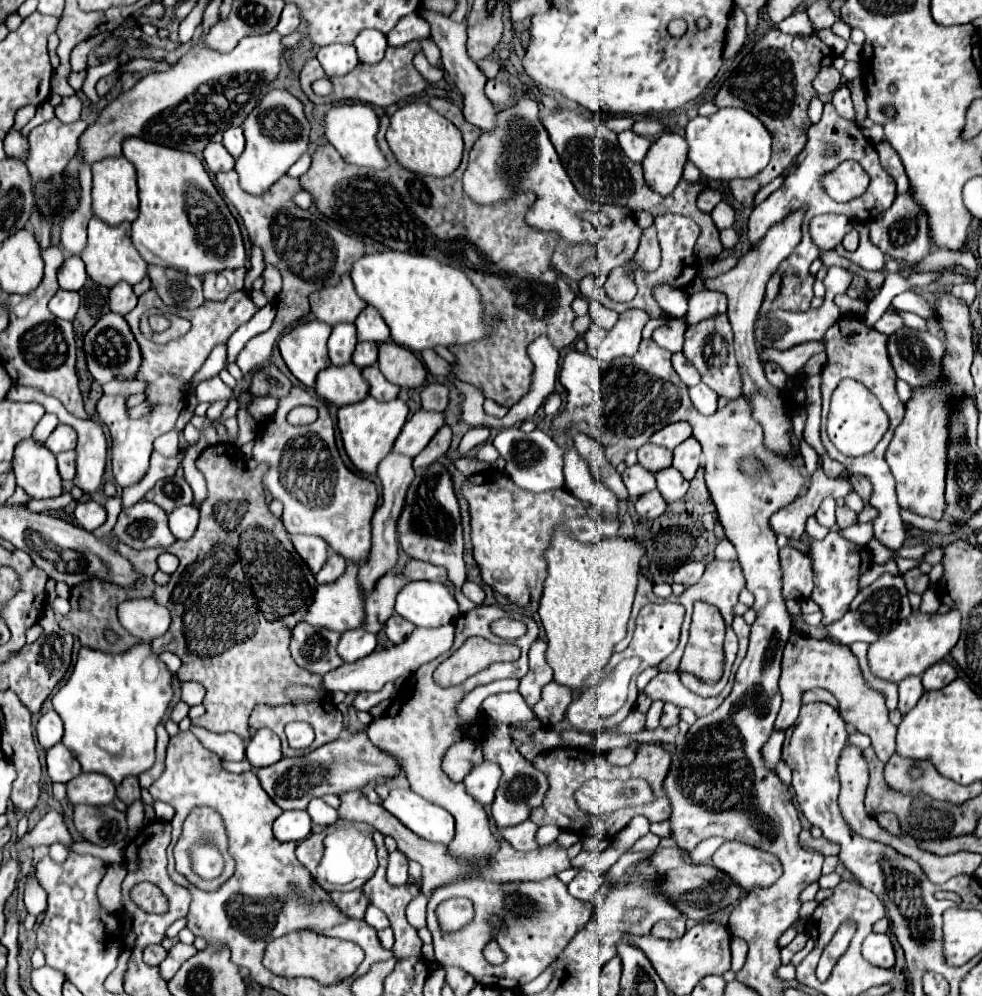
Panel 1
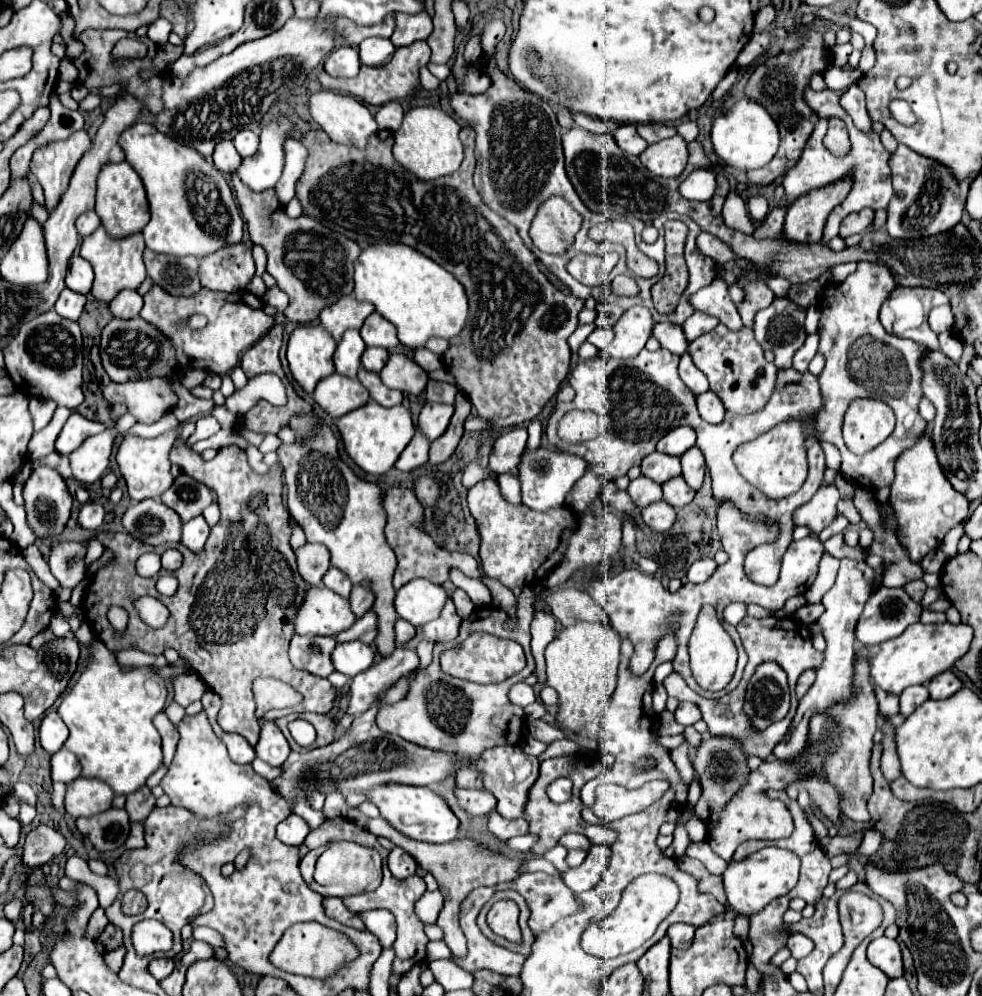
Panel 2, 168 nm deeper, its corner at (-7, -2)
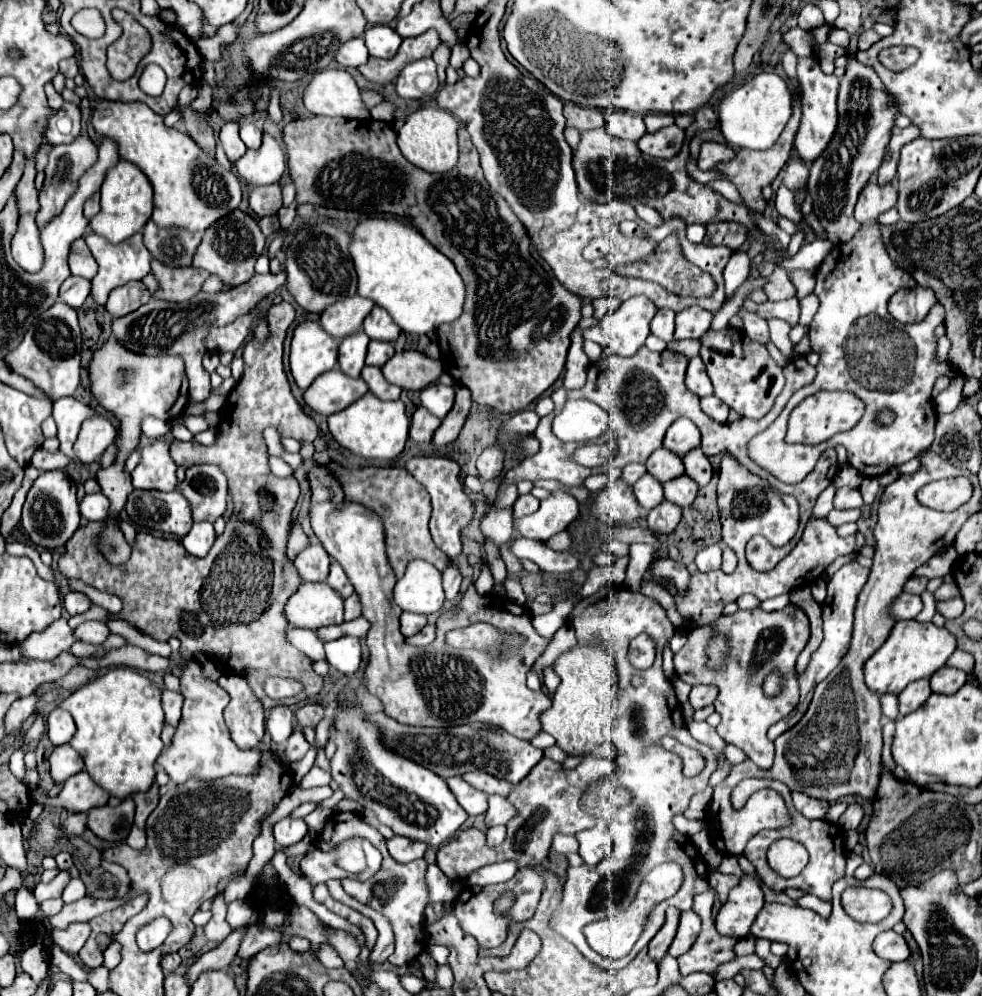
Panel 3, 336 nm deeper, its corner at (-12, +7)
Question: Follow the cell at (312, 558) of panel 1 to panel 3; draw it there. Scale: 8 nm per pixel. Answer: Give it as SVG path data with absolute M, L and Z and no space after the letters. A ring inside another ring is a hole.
M320 543L308 545L294 559L294 567L298 569L302 581L326 581L328 565L330 565L330 555Z

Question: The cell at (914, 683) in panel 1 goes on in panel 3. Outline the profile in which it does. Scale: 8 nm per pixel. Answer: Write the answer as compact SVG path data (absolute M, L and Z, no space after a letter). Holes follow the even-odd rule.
M916 681L916 683L908 685L908 689L904 689L904 693L898 695L900 715L904 717L904 715L916 711L930 695L932 695L932 689L930 689L928 681Z

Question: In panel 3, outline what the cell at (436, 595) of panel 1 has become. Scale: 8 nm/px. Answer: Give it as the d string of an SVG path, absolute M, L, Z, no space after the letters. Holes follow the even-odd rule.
M410 561L404 577L396 581L394 601L402 611L438 613L444 605L442 573L428 561Z

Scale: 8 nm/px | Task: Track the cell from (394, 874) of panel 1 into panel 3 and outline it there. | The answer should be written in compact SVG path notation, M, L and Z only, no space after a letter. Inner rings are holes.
M396 835L396 837L388 839L388 851L398 863L410 863L414 859L424 857L426 845L422 841L412 841L412 839Z

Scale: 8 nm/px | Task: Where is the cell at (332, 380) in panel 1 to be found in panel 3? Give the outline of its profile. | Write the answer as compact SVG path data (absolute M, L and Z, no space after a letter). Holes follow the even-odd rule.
M338 367L316 377L316 381L306 389L304 401L322 415L332 415L348 405L352 405L356 399L360 399L368 391L368 385L364 379L354 379L342 373Z

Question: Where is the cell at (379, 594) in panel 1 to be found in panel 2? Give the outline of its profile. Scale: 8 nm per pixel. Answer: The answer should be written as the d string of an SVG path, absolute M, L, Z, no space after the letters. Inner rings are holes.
M369 610L365 612L351 628L343 630L341 634L335 636L337 642L351 642L351 640L359 640L359 642L367 642L373 644L377 636L377 616Z

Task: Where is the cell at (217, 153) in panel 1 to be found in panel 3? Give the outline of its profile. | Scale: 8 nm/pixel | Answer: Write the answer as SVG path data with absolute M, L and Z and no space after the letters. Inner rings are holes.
M226 123L222 129L220 129L220 143L226 151L226 157L234 163L236 159L240 159L246 151L246 145L242 143L240 135L238 135L238 123Z

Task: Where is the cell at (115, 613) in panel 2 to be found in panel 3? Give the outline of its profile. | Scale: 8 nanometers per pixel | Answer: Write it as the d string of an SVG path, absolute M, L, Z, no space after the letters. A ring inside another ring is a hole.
M72 579L72 581L70 581L70 591L77 591L88 595L91 602L105 608L113 615L120 613L123 608L123 603L117 596L98 591L94 587L90 587L90 585L78 581L78 579Z

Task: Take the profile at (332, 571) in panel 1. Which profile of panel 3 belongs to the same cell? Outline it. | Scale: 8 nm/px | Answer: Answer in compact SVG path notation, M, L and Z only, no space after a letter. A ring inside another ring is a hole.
M334 561L332 565L330 565L330 575L328 575L328 585L332 587L332 589L336 589L344 599L348 597L348 595L352 595L354 593L354 587L352 587L352 583L348 581L348 577L346 577L346 573L344 573L344 569Z

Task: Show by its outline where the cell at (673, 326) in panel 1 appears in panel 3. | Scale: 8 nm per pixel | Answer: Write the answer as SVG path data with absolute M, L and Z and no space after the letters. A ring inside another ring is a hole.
M658 309L658 313L652 319L652 325L650 325L652 335L656 335L662 341L670 343L674 339L674 327L676 327L674 317L676 317L674 311L670 311L670 309Z

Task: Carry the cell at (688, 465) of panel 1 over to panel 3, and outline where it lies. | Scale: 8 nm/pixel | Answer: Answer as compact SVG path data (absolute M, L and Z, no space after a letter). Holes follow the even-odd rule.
M700 447L684 455L684 467L686 475L692 477L700 487L704 487L712 479L712 465Z

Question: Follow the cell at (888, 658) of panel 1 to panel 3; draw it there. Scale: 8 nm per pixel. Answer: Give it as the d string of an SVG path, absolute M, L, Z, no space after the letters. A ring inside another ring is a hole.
M898 621L884 645L866 661L864 679L874 691L898 695L908 683L918 679L928 679L934 671L946 665L948 657L956 651L956 637L946 627L936 627L934 623L922 621Z

